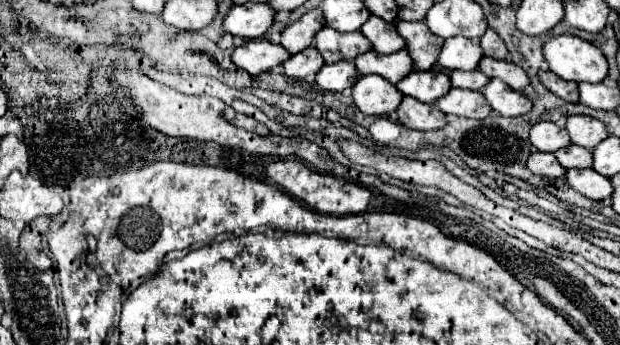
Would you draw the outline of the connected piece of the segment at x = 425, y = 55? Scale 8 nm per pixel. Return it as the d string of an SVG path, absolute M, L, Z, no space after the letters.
M397 22L397 32L405 40L405 50L409 52L415 68L431 70L443 38L429 34L429 28L423 22Z

